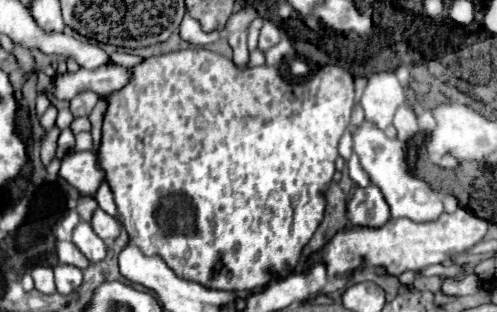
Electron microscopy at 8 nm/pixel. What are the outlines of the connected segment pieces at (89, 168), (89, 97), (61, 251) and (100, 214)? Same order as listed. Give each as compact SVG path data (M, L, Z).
M70 152L62 158L60 176L80 194L94 196L104 182L104 170L98 166L94 152Z
M80 92L80 94L76 94L70 100L70 110L72 110L74 118L88 116L98 100L100 100L100 96L96 96L96 92Z
M58 240L56 252L58 252L58 262L60 262L60 264L72 264L72 266L76 266L76 268L80 268L80 270L84 270L84 268L90 266L90 260L88 260L72 242L62 242L62 240Z
M96 210L94 212L94 218L90 220L90 224L92 224L92 228L94 228L94 232L102 238L102 240L116 240L118 238L118 234L120 234L120 224L118 224L118 220L116 218L112 218L112 216L108 216L104 210Z

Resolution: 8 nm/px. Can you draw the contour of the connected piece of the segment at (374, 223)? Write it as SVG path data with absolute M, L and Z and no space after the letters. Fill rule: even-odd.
M356 186L352 198L346 202L346 220L352 226L382 228L390 220L390 208L376 186Z

